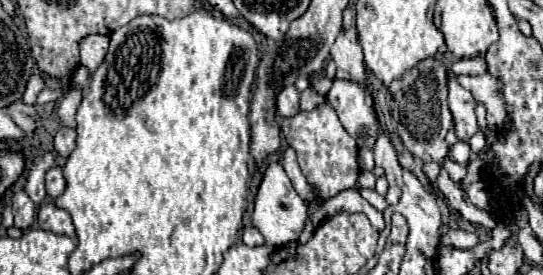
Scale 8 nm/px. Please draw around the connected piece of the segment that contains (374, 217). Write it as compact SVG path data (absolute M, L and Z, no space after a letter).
M352 188L352 190L342 190L336 198L330 198L330 200L326 200L324 204L320 204L320 208L318 208L316 212L312 212L312 224L314 224L314 228L316 228L322 220L326 220L326 218L330 218L330 216L334 216L334 214L338 214L338 212L346 212L346 214L364 212L364 214L372 220L372 224L374 224L376 228L382 228L382 214L376 212L376 210L362 198L362 194L360 194L356 188Z

